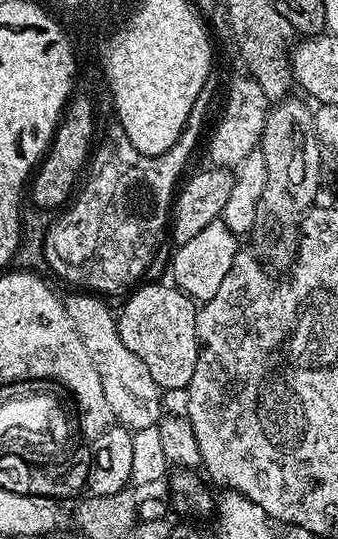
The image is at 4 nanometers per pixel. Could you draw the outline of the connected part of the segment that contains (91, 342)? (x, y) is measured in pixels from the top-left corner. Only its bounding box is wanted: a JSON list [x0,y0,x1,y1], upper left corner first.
[64,292,164,432]

